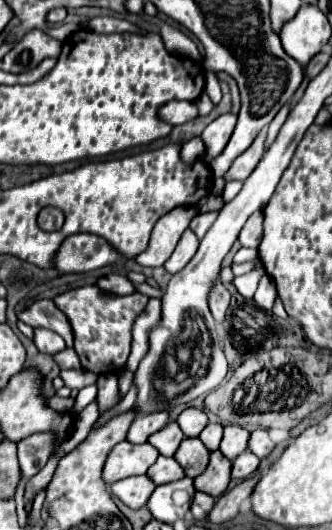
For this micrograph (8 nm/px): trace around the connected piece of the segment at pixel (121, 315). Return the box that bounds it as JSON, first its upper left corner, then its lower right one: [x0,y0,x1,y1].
[53,285,149,375]

